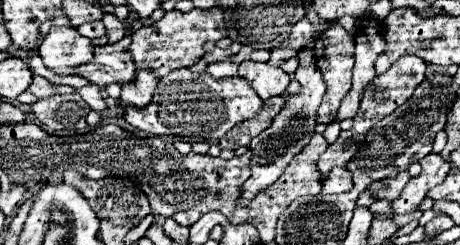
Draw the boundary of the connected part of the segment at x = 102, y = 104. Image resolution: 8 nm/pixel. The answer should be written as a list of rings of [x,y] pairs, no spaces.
[[[86,85],[82,89],[76,89],[76,93],[94,109],[94,111],[104,111],[106,109],[106,101],[100,95],[100,87],[96,85]]]

